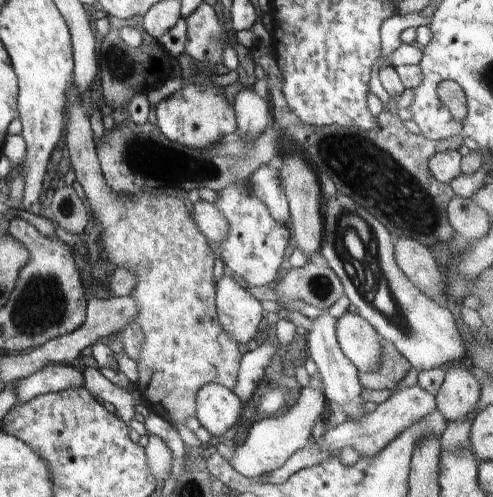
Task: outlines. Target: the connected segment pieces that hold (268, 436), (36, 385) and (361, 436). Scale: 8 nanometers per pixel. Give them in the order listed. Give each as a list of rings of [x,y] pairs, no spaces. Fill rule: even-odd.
[[[303,388],[296,404],[284,416],[264,416],[260,422],[252,426],[246,442],[233,450],[234,454],[229,460],[232,469],[245,478],[254,479],[282,467],[292,454],[311,446],[312,428],[319,417],[325,416],[326,404],[327,399],[323,390]]]
[[[55,363],[15,382],[17,403],[28,403],[39,395],[60,393],[70,388],[84,387],[82,374],[70,366]]]
[[[418,384],[409,388],[402,388],[395,392],[372,413],[364,413],[358,420],[349,420],[340,424],[333,430],[328,430],[322,439],[316,443],[320,447],[332,452],[336,449],[352,448],[358,452],[360,458],[372,459],[378,452],[384,450],[404,430],[419,422],[424,416],[432,413],[437,408],[435,397],[426,392]]]

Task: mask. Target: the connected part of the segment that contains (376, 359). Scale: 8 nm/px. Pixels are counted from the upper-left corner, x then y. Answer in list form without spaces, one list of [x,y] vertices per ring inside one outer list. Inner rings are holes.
[[[346,312],[337,319],[336,335],[342,353],[360,375],[376,373],[383,368],[381,337],[362,316]]]

